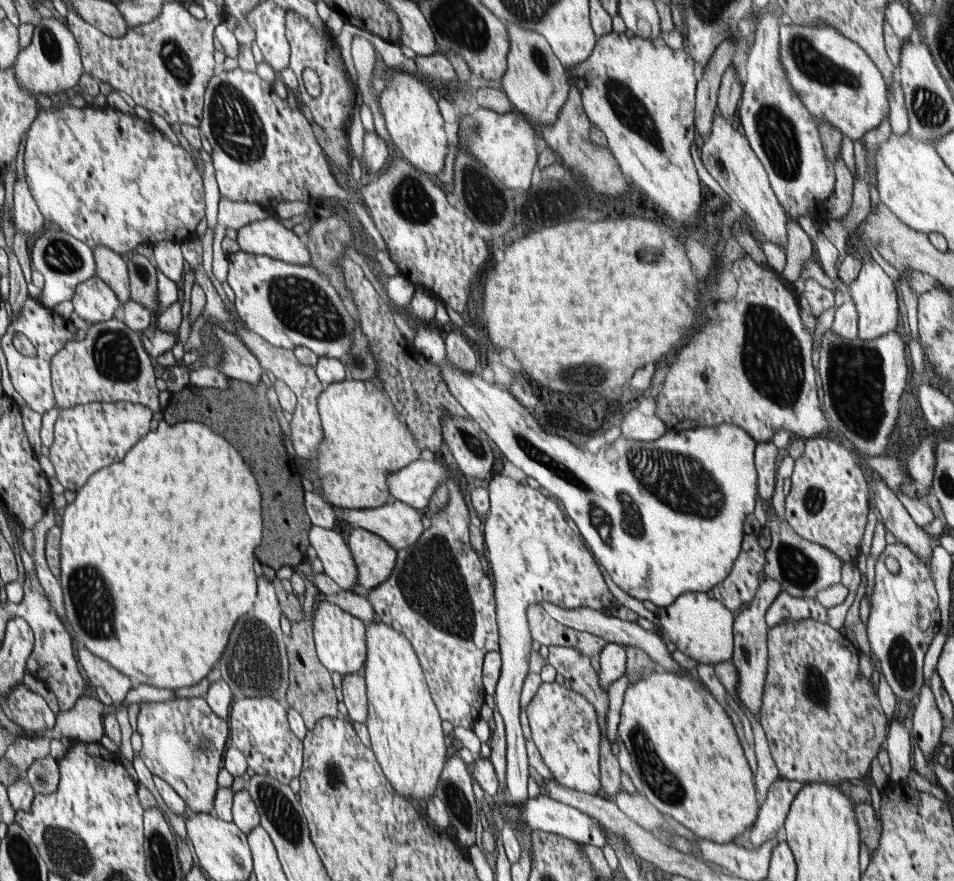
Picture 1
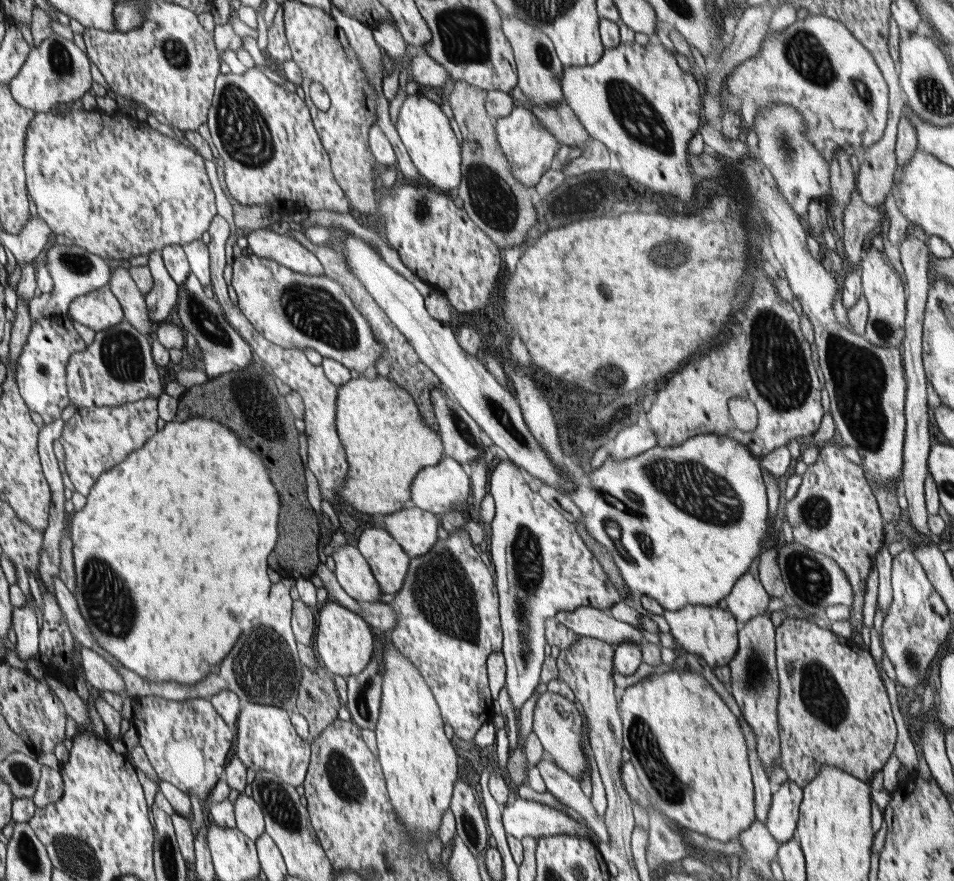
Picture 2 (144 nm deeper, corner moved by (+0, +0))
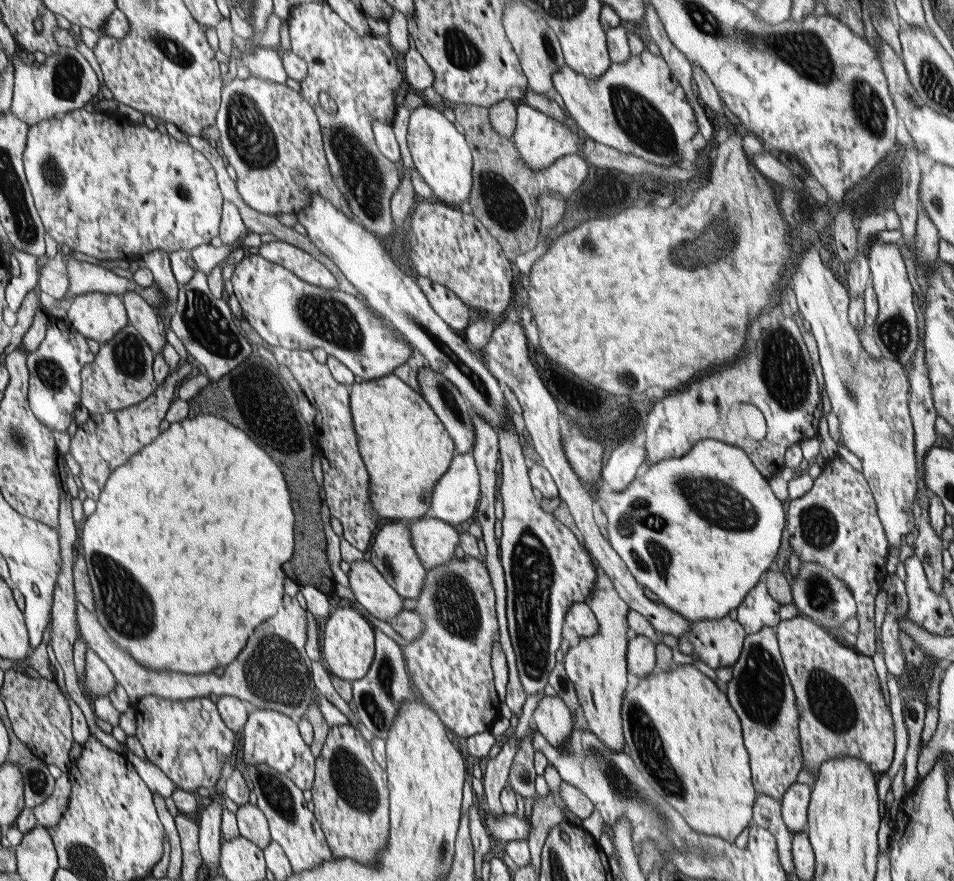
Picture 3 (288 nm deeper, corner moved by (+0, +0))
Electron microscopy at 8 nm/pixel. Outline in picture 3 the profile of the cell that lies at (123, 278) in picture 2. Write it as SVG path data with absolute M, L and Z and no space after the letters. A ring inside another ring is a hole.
M123 292L119 298L127 306L127 318L131 318L129 326L143 336L143 340L147 340L151 350L159 354L165 346L165 330L151 304L147 304L147 300L135 292Z

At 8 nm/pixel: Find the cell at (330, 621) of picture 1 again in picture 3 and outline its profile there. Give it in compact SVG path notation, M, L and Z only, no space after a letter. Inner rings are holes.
M341 604L325 618L321 656L327 670L341 680L347 680L347 682L361 680L367 674L373 658L373 632L371 632L371 626L363 620L363 616L355 608Z

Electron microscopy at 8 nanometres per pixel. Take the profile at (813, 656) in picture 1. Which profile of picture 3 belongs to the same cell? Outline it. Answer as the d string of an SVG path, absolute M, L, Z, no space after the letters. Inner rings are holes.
M805 616L779 620L775 628L785 674L799 714L797 740L801 770L817 778L823 762L855 758L863 762L871 774L885 774L895 754L895 736L871 658L859 654L841 640L829 638L821 626Z

